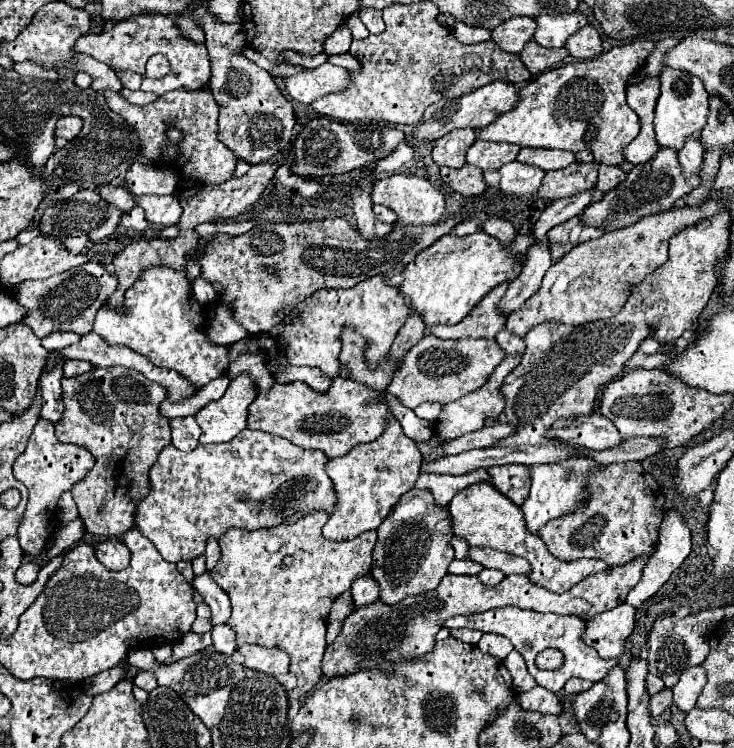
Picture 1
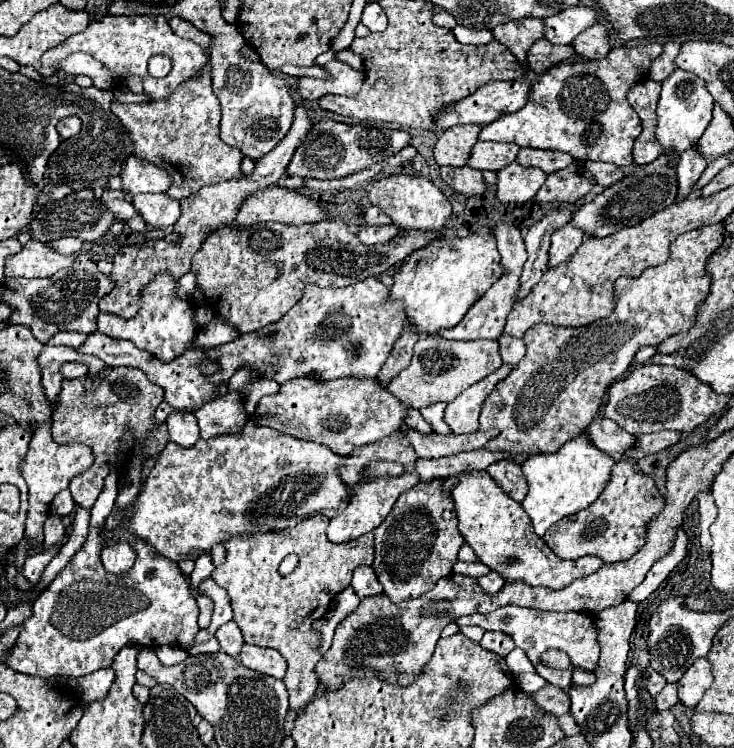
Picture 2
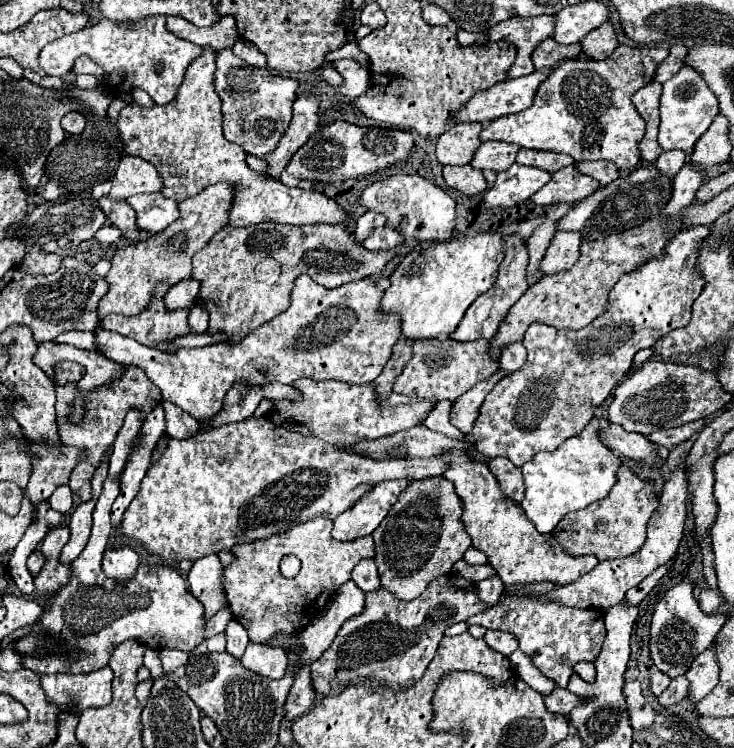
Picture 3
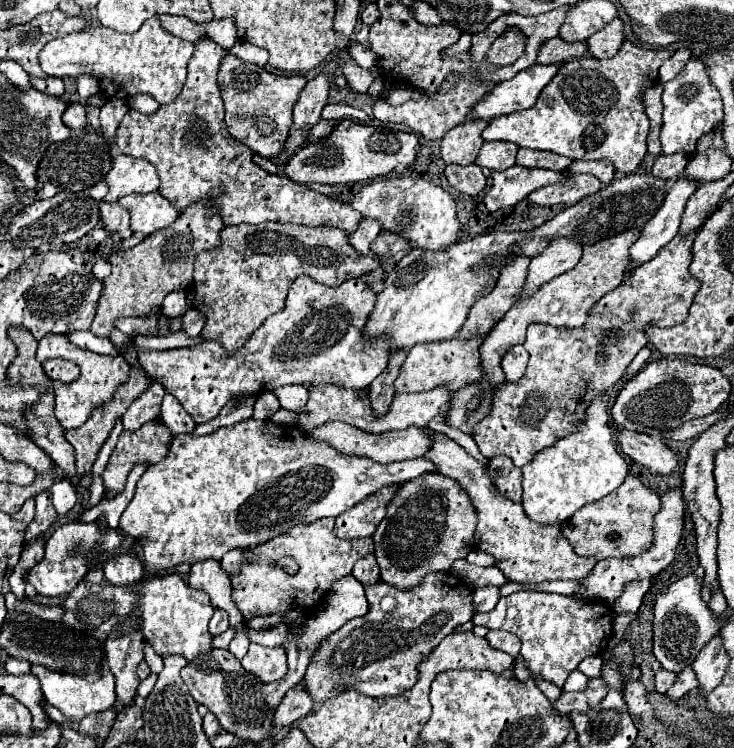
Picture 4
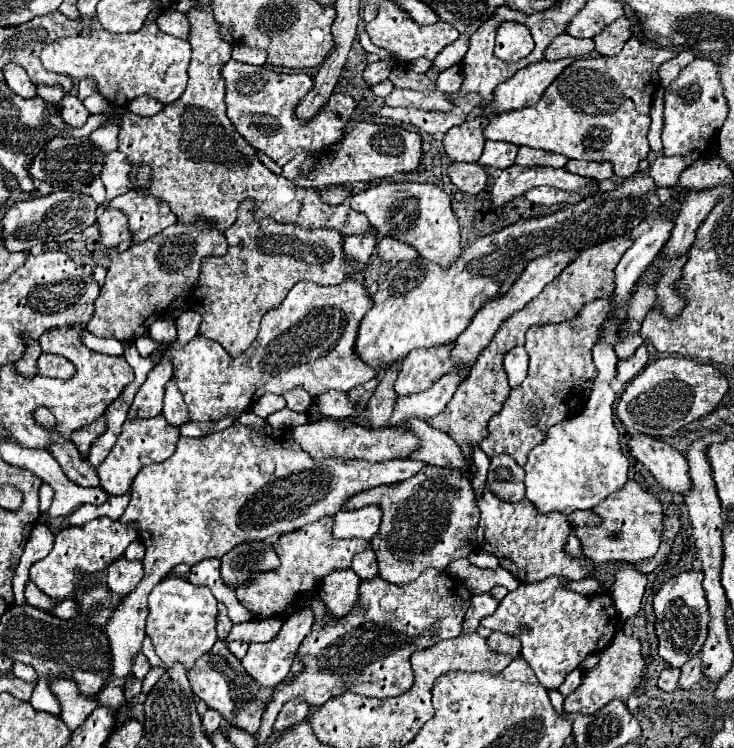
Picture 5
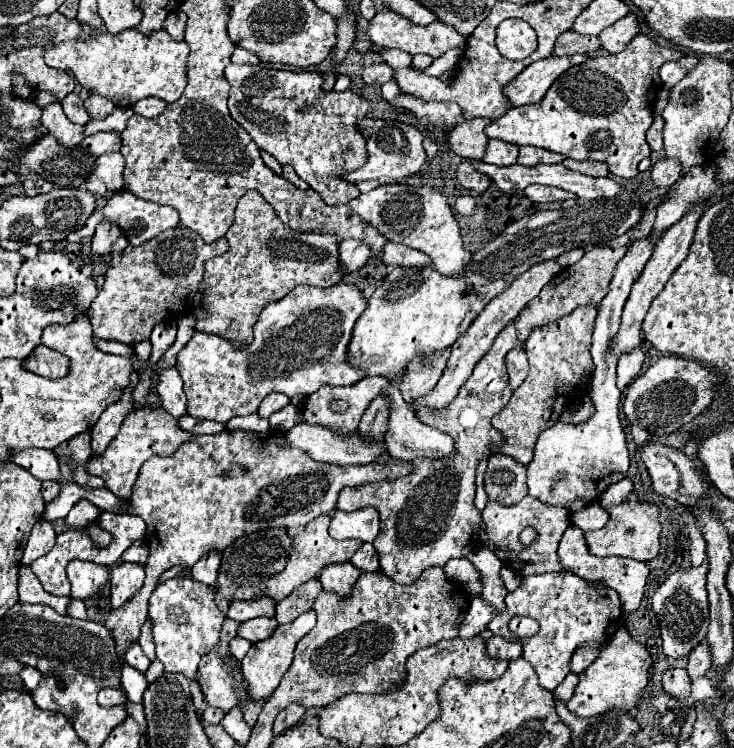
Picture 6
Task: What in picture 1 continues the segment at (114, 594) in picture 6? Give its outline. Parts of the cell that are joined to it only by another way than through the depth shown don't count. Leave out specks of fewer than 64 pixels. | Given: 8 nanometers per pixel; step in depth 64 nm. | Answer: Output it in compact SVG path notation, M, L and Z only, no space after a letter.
M108 538L94 544L96 558L108 568L108 570L122 570L130 562L130 550L124 546L124 542L116 538Z

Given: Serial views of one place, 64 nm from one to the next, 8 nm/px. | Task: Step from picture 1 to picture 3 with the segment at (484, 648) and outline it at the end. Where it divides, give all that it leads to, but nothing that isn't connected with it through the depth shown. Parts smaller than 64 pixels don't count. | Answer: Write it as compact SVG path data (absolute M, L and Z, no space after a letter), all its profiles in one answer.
M488 630L484 636L484 642L488 642L492 650L504 656L510 656L518 648L518 642L514 640L514 636L510 632L500 632L500 630Z

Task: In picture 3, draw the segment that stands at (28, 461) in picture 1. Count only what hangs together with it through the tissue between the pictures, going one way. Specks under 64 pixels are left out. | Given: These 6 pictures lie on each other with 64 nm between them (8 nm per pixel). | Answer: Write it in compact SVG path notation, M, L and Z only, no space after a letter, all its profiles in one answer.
M30 442L30 452L36 458L32 460L32 474L28 480L26 496L34 506L32 510L32 522L34 522L36 506L40 502L46 502L58 486L68 484L72 470L80 460L84 460L86 452L80 448L76 450L72 446L50 446L36 442Z

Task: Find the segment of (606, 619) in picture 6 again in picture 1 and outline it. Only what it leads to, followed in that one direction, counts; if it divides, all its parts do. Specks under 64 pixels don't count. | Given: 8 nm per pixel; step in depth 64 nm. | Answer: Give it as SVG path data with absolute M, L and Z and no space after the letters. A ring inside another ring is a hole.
M508 606L508 608L498 608L498 610L490 610L490 612L476 612L476 614L468 614L468 616L452 616L444 622L444 628L452 630L452 628L472 628L472 630L480 630L480 632L494 632L500 634L504 638L508 638L514 646L516 652L522 654L522 658L526 660L526 668L530 672L530 676L536 680L538 686L548 688L550 692L560 692L566 684L566 680L570 678L582 678L582 680L590 680L590 682L600 682L604 680L604 676L612 670L612 666L616 664L616 660L604 660L598 656L598 652L594 648L588 648L580 634L584 632L584 620L578 616L558 616L558 614L542 614L542 612L534 612L534 610L524 610L524 608L516 608L516 606ZM546 648L556 648L564 654L564 662L558 670L540 670L536 666L536 656L538 652L546 650Z

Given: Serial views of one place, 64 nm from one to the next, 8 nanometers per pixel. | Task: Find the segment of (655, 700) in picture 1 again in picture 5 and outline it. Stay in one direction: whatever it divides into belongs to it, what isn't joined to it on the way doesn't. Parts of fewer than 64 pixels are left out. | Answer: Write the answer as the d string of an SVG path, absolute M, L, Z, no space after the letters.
M694 656L692 660L688 660L682 668L680 668L680 684L678 690L690 690L696 682L702 680L702 672L700 672L700 656Z

